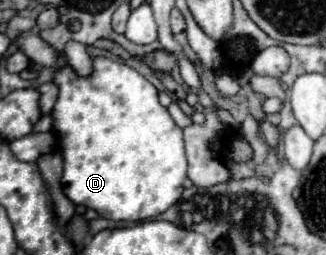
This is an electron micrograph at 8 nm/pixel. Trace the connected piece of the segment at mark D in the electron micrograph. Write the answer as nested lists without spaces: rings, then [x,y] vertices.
[[[94,58],[92,76],[80,78],[66,66],[56,74],[54,82],[60,88],[52,116],[64,154],[62,186],[74,204],[94,208],[100,216],[116,222],[140,222],[156,218],[180,200],[188,168],[182,130],[174,124],[168,110],[160,106],[158,90],[142,74],[110,58]]]

